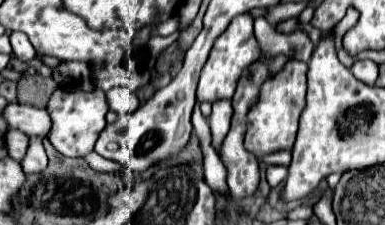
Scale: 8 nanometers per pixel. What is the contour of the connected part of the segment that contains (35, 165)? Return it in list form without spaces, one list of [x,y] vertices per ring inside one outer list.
[[[29,137],[29,151],[25,153],[21,167],[25,173],[39,173],[47,167],[47,155],[41,137]]]

